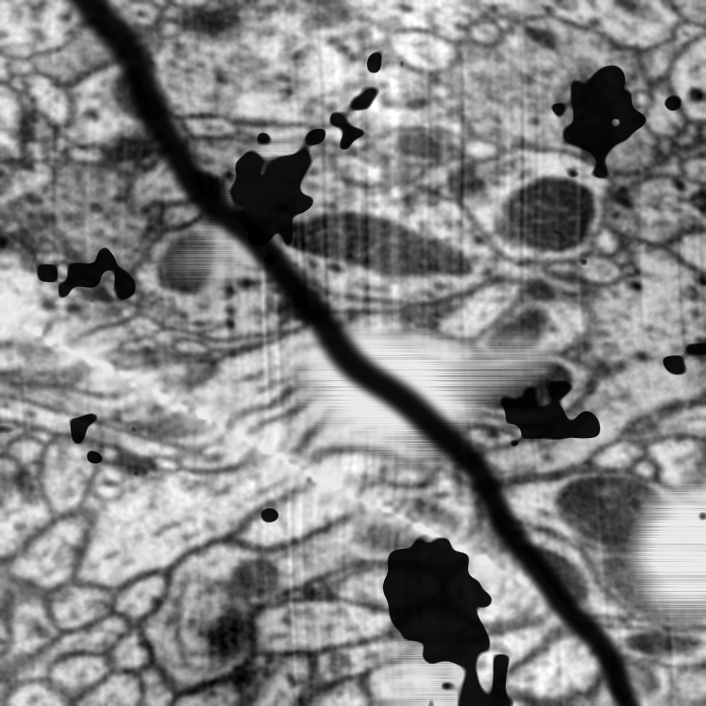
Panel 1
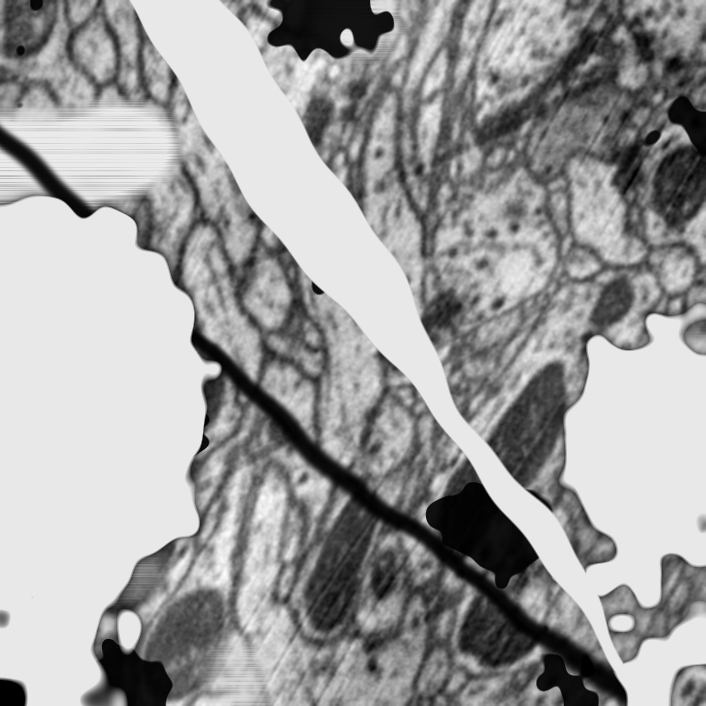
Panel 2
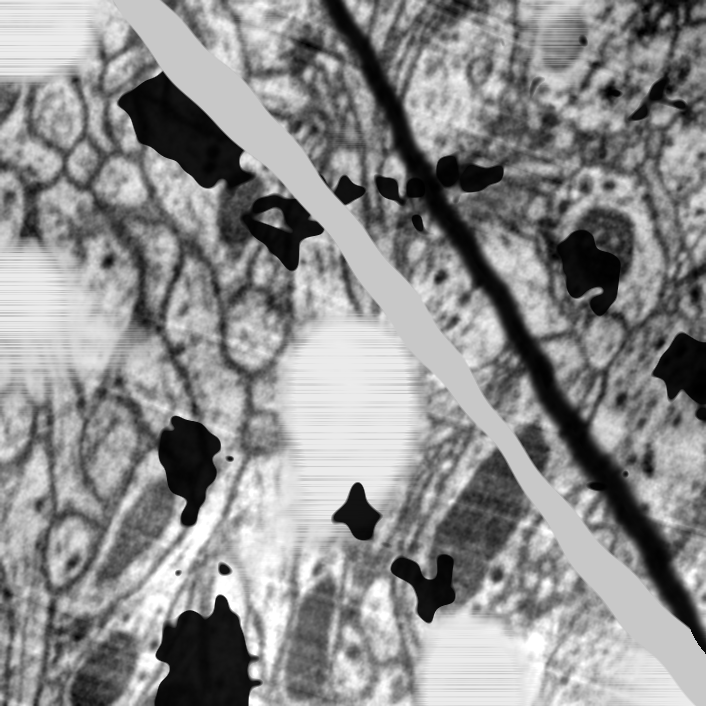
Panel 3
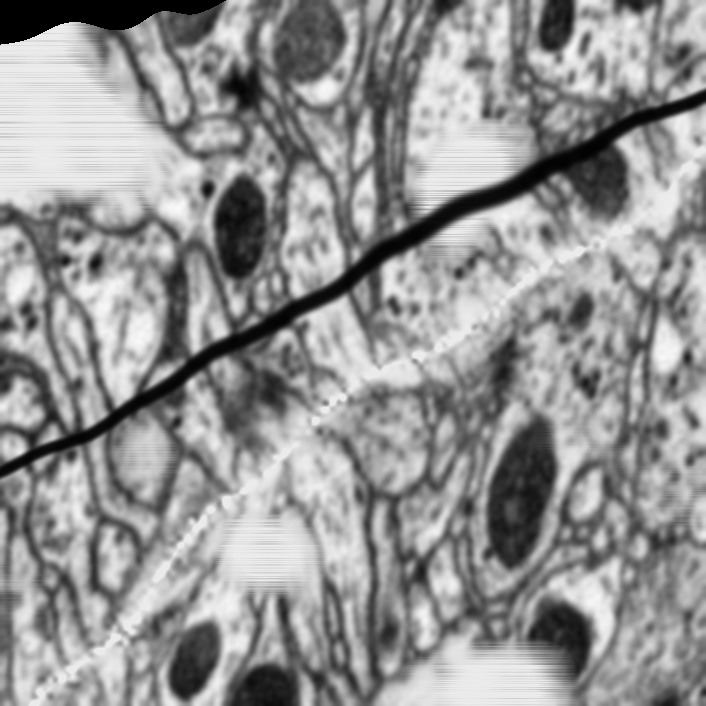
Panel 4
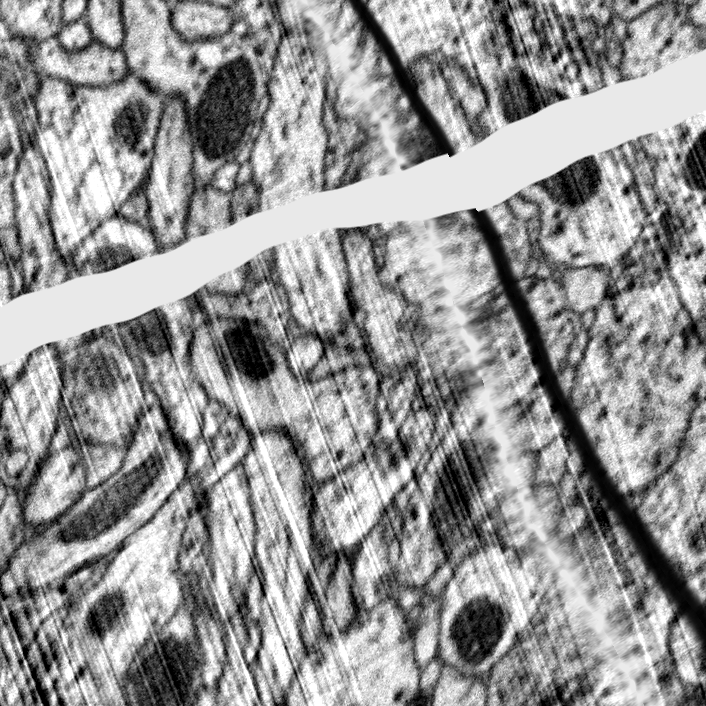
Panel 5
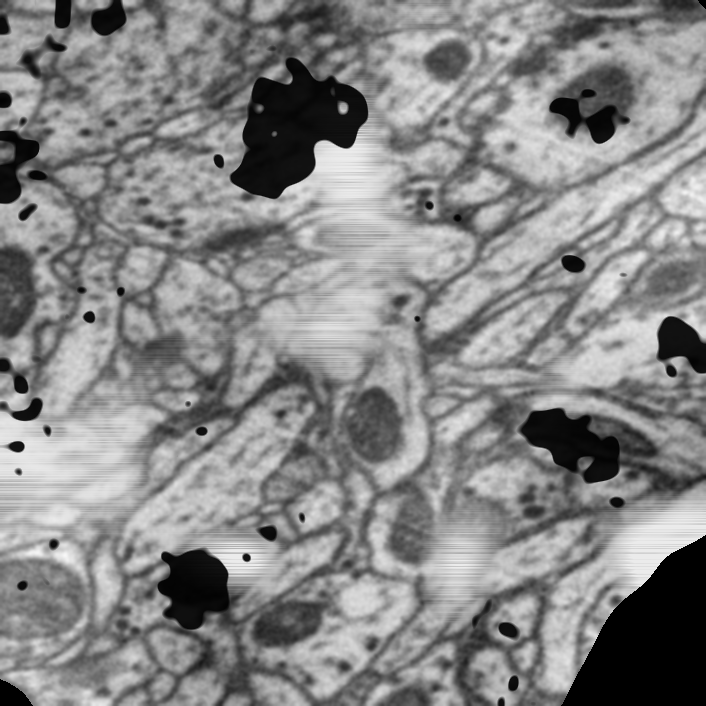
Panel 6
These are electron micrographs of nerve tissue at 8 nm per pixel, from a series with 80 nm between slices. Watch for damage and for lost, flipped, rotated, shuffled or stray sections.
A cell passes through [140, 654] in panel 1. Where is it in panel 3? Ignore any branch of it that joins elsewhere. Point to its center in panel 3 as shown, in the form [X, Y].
[82, 162]

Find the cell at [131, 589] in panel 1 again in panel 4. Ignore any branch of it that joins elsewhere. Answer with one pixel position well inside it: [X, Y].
[119, 209]

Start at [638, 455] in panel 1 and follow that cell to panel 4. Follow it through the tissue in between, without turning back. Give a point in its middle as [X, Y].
[307, 686]

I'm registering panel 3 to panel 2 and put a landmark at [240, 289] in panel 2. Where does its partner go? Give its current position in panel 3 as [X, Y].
[232, 343]

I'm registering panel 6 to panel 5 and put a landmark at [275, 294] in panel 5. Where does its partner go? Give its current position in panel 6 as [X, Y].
[314, 437]

